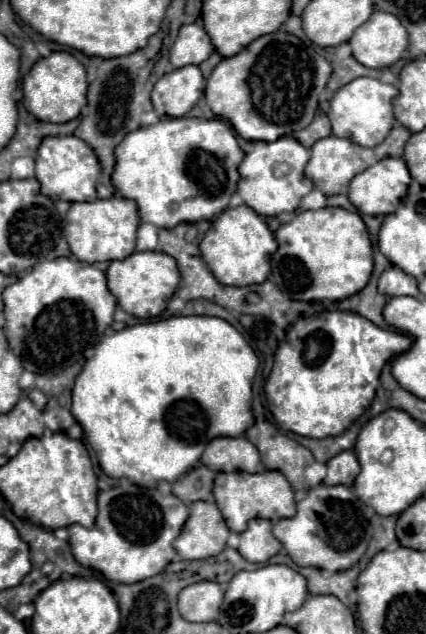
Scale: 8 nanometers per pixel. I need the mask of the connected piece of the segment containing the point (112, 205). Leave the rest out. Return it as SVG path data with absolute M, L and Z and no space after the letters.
M115 195L111 199L97 199L91 203L71 203L63 235L75 259L85 263L97 263L129 257L135 251L137 227L139 227L137 205L133 205L133 201L125 197Z

